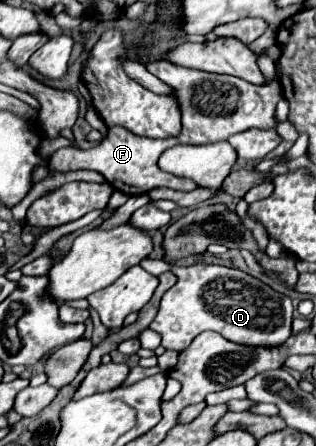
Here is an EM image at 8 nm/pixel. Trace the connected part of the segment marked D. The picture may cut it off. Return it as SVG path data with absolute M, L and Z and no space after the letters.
M145 258L141 268L153 276L173 272L177 276L175 286L161 298L157 316L151 322L151 330L161 334L167 350L185 350L193 338L205 330L219 332L223 338L249 344L249 346L279 346L292 334L294 306L289 296L283 296L263 284L261 280L227 266L193 264L193 266L171 266L163 260Z

